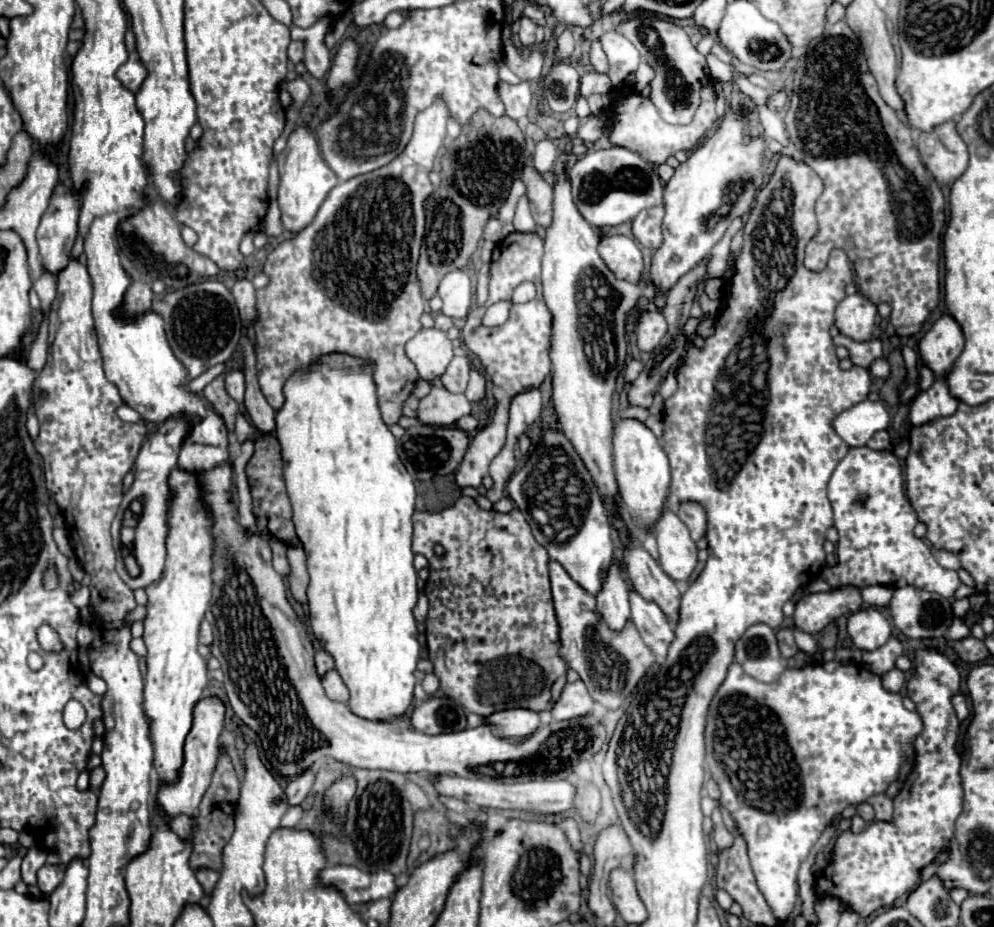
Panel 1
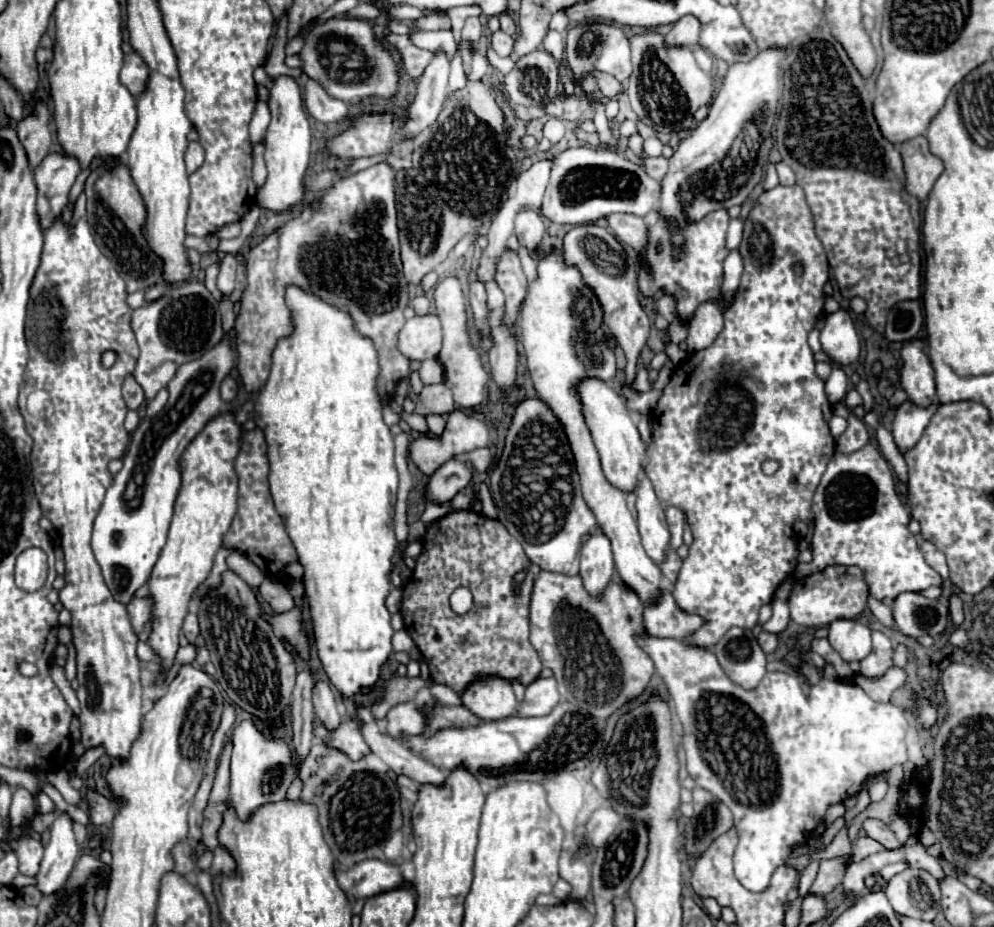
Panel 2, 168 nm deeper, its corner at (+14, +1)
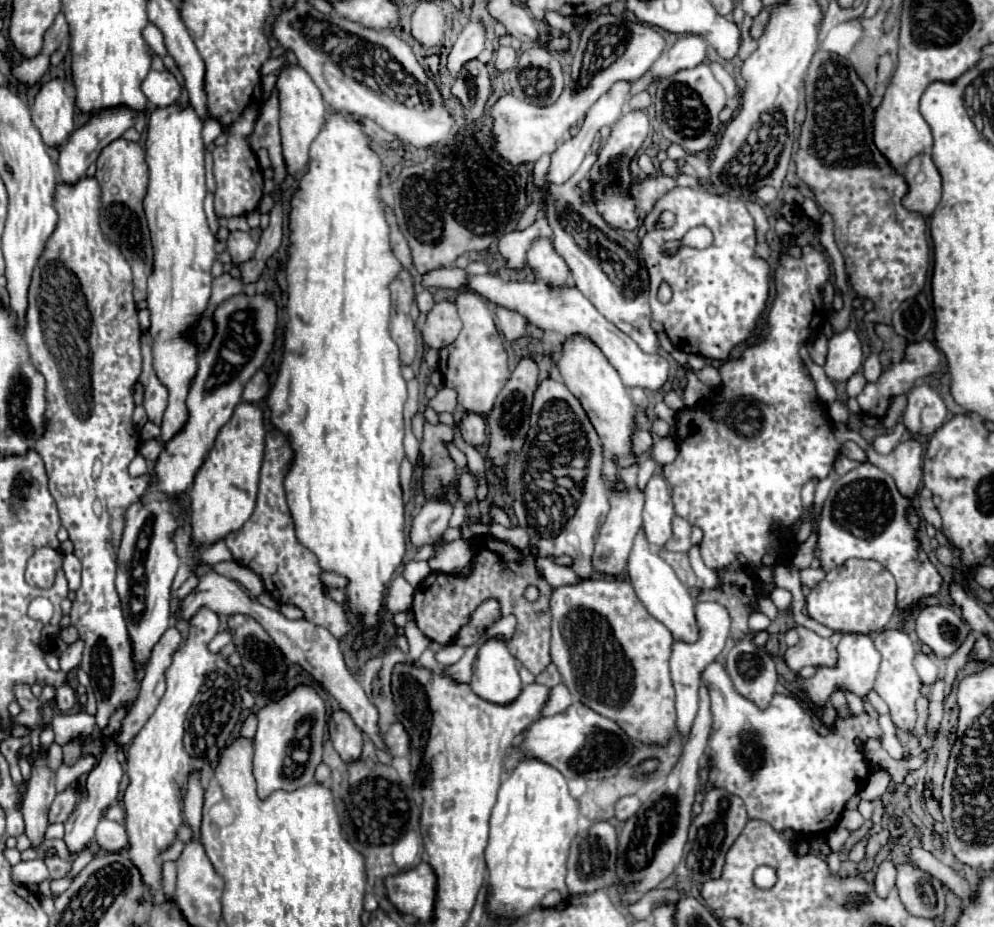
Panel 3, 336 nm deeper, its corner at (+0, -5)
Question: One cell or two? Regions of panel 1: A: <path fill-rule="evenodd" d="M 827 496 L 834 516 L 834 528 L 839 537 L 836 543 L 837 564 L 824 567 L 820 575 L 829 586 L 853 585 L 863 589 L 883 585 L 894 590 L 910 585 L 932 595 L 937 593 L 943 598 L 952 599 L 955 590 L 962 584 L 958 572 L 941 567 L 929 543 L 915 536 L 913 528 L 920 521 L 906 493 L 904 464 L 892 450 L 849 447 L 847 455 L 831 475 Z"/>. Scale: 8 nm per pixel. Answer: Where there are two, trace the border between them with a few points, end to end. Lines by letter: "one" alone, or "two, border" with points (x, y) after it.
A: one

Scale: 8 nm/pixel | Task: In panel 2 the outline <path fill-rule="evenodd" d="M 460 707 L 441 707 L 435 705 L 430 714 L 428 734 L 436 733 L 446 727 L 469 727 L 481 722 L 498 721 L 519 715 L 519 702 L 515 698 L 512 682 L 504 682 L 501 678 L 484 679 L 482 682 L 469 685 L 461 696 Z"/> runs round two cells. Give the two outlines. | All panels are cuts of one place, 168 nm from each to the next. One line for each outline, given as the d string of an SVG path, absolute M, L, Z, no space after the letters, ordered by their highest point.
M501 678L484 679L482 682L469 685L461 696L461 702L470 714L476 715L482 722L498 721L519 715L519 702L515 698L512 682L504 682Z
M461 704L460 707L441 707L435 705L430 714L428 734L436 733L446 727L469 727L482 722L476 715L470 714L469 710Z

